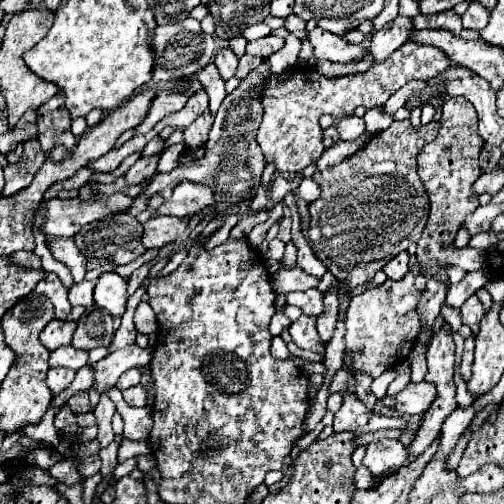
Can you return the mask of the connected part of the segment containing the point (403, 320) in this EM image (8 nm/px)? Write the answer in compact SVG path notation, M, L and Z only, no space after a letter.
M409 271L403 279L387 279L383 285L353 295L345 317L345 341L347 349L353 351L353 369L363 369L371 377L379 377L383 371L393 369L407 359L417 337L417 299L419 289L413 285L415 275Z

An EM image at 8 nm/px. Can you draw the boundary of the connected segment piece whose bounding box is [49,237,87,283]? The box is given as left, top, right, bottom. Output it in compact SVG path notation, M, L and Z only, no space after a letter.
M71 237L53 239L53 247L49 247L49 249L51 249L53 257L71 271L75 283L81 283L85 279L87 259L85 259L85 255L81 255L81 251L77 249L77 245Z

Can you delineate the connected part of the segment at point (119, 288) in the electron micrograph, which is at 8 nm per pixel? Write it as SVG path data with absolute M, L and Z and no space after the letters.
M115 271L101 273L95 283L95 303L107 309L111 315L123 315L127 301L125 291L127 281L121 275L117 275Z

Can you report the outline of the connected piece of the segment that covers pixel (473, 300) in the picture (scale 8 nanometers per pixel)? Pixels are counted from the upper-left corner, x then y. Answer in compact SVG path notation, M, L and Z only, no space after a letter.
M473 295L465 301L465 305L461 307L461 319L465 325L469 325L473 329L473 333L477 333L477 327L479 327L479 321L481 321L481 315L483 315L483 303Z

